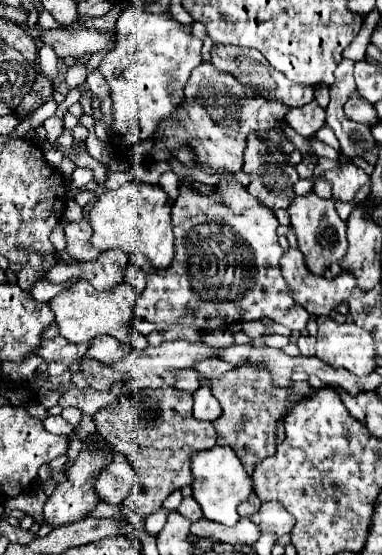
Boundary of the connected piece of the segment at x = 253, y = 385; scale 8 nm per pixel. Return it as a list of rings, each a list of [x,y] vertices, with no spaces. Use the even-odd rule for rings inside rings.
[[[241,365],[229,373],[223,373],[217,379],[209,379],[213,395],[219,399],[223,407],[223,415],[213,421],[217,431],[217,445],[229,445],[239,461],[247,469],[254,468],[261,459],[275,453],[275,427],[277,419],[281,417],[281,409],[289,393],[297,391],[303,397],[311,395],[311,387],[307,383],[293,383],[289,389],[277,389],[271,383],[271,371],[263,369],[261,365]]]

